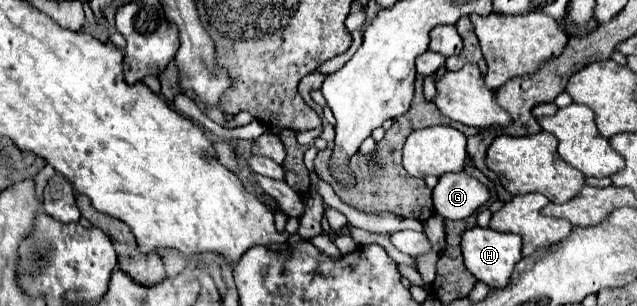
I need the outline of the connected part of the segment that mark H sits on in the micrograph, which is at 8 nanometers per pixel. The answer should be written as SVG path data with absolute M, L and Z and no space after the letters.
M469 228L461 234L461 250L467 270L489 288L505 288L515 264L521 260L521 236L501 234L491 228Z

